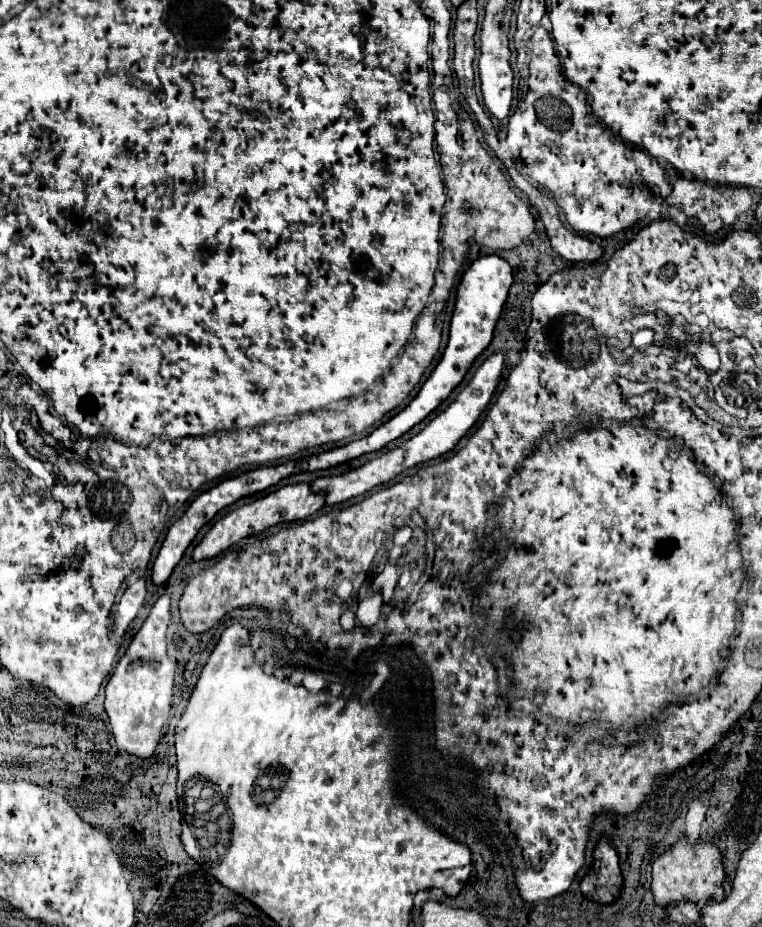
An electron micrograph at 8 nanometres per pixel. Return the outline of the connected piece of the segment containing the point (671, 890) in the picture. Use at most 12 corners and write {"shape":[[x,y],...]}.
{"shape":[[681,840],[655,860],[651,890],[667,908],[725,898],[721,852]]}

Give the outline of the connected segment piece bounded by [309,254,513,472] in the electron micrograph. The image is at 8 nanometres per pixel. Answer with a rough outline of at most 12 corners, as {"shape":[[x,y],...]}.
{"shape":[[491,254],[457,286],[439,364],[363,440],[311,456],[309,472],[381,450],[429,416],[489,346],[513,284]]}

